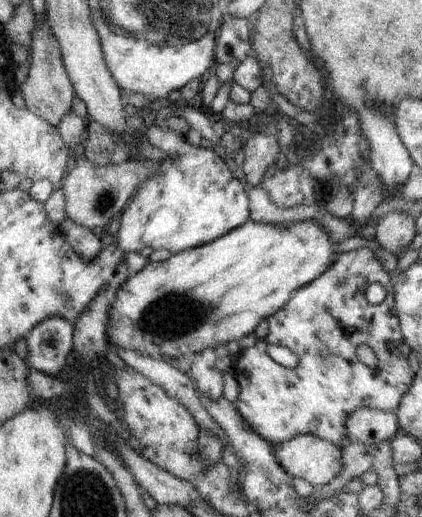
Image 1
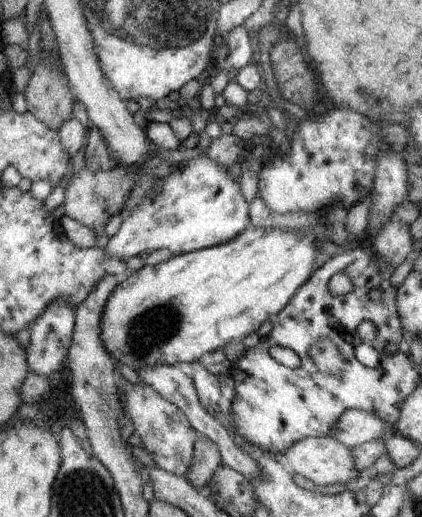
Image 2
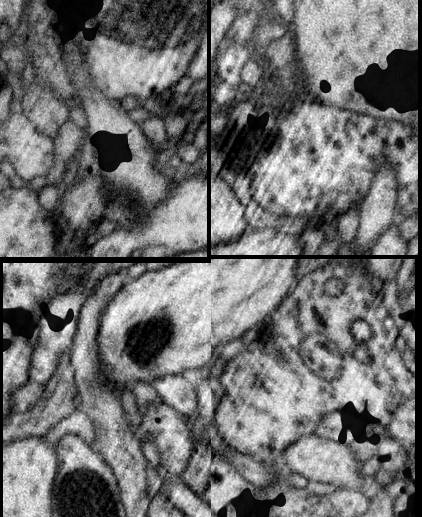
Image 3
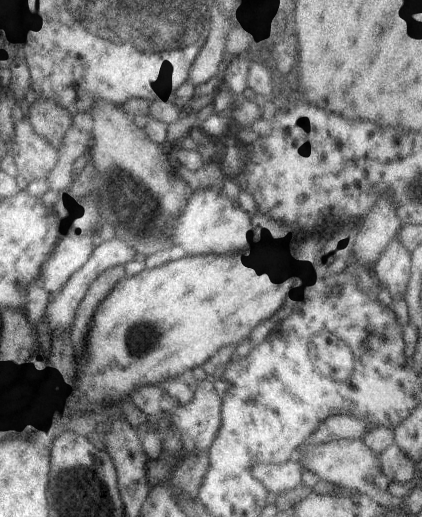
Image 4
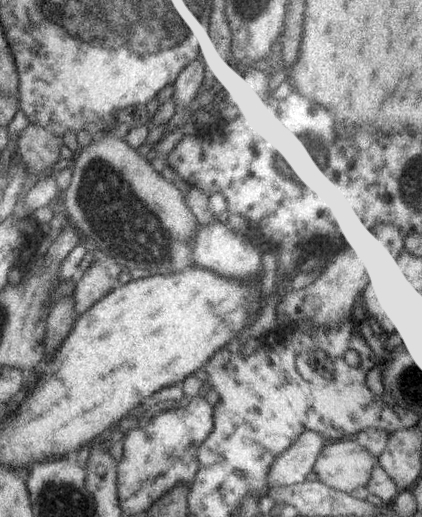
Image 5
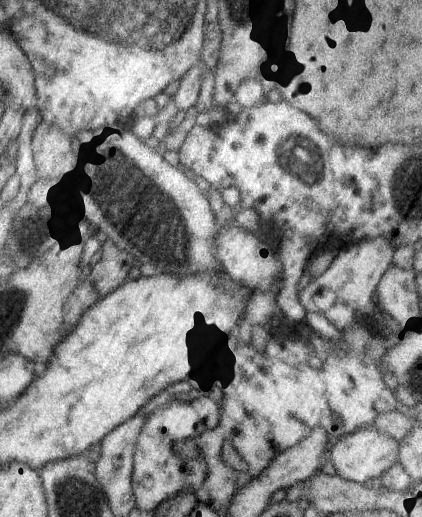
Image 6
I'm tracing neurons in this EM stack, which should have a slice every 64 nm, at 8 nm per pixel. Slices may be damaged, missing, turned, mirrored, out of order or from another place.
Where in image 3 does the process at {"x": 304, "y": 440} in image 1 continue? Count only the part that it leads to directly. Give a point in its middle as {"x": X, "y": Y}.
{"x": 319, "y": 461}

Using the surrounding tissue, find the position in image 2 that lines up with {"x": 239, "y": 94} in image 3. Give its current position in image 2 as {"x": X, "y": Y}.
{"x": 243, "y": 98}

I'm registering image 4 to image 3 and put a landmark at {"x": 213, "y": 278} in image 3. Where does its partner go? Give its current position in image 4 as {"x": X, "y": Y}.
{"x": 221, "y": 278}

